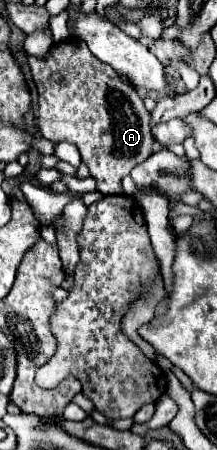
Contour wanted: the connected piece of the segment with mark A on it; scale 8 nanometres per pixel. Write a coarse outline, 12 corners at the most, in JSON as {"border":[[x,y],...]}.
{"border":[[76,39],[28,57],[38,125],[102,195],[154,153],[140,95]]}

